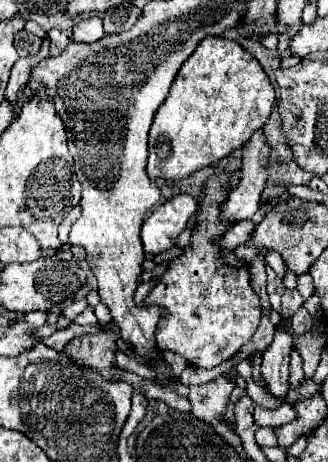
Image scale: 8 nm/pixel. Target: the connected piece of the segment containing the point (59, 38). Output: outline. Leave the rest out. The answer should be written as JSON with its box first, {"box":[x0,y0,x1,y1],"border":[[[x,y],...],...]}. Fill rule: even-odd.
{"box":[49,30,71,56],"border":[[[49,30],[49,42],[51,42],[51,56],[59,56],[67,44],[69,44],[69,38],[71,38],[71,32],[69,30]]]}

